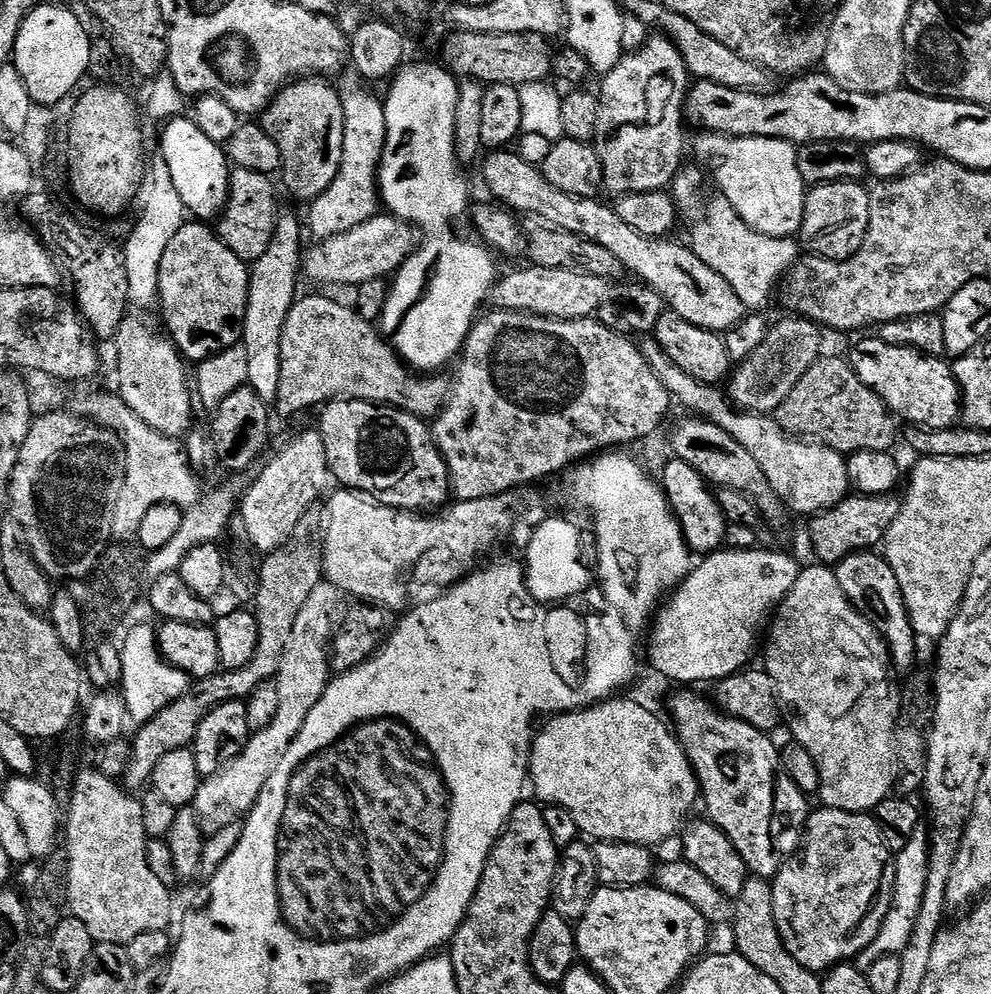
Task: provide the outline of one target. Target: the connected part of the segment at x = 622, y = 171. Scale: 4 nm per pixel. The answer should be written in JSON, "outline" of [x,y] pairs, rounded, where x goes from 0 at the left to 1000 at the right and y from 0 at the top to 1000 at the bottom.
{"outline":[[[669,34],[659,35],[653,44],[642,51],[626,57],[624,66],[608,77],[603,88],[605,118],[603,134],[609,137],[609,146],[604,146],[604,155],[609,164],[608,192],[619,193],[619,198],[633,197],[635,193],[665,193],[673,190],[682,180],[690,157],[690,125],[692,114],[690,98],[696,88],[696,73],[690,55]]]}

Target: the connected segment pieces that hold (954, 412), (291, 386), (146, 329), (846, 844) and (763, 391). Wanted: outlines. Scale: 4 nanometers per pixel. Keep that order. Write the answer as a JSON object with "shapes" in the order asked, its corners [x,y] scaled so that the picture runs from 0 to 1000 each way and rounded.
{"shapes":[[[[880,340],[865,344],[858,365],[874,388],[886,395],[892,407],[909,424],[917,423],[917,428],[942,433],[963,431],[970,426],[969,386],[956,361],[939,358],[925,350],[898,348],[898,344]]],[[[304,297],[302,301],[295,307],[292,316],[289,318],[288,327],[285,328],[285,342],[284,342],[284,379],[282,381],[281,394],[276,403],[276,410],[284,414],[287,419],[299,419],[302,414],[307,414],[310,410],[322,411],[324,408],[337,403],[346,402],[348,400],[353,402],[372,402],[375,406],[390,406],[394,410],[404,410],[407,414],[412,414],[415,419],[422,419],[425,421],[439,421],[443,419],[444,411],[447,410],[450,403],[452,403],[452,396],[454,393],[453,383],[447,382],[444,376],[425,376],[423,373],[417,372],[405,361],[400,351],[396,349],[395,345],[381,333],[380,327],[374,322],[362,317],[358,309],[352,308],[350,310],[347,306],[342,306],[339,302],[334,302],[331,298],[307,298]]],[[[133,312],[125,319],[115,339],[117,378],[121,381],[119,397],[155,433],[175,441],[186,441],[196,431],[196,394],[192,389],[192,374],[186,371],[188,363],[182,351],[169,337],[160,338],[160,334],[163,334],[162,327],[149,312]]],[[[830,811],[824,813],[811,830],[807,852],[792,865],[778,891],[781,928],[785,928],[785,940],[793,956],[797,956],[809,972],[827,980],[867,963],[891,939],[896,920],[902,912],[904,866],[901,854],[892,846],[892,836],[883,820]]],[[[802,317],[796,322],[787,322],[784,326],[782,323],[776,329],[769,348],[765,348],[759,358],[746,363],[745,369],[738,375],[733,394],[744,411],[782,415],[783,411],[789,408],[789,404],[793,404],[797,392],[801,392],[801,388],[809,384],[809,376],[813,376],[813,372],[817,372],[817,368],[821,368],[821,364],[826,362],[832,353],[832,335],[828,327],[822,321]]]]}

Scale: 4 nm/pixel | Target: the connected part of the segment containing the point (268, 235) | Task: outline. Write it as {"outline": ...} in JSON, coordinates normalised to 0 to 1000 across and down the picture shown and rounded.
{"outline":[[[235,168],[233,174],[230,202],[226,204],[226,212],[220,218],[220,236],[232,252],[236,252],[236,256],[240,256],[242,262],[255,264],[271,251],[285,209],[279,198],[279,189],[274,186],[274,177],[260,175],[260,171],[239,168]]]}

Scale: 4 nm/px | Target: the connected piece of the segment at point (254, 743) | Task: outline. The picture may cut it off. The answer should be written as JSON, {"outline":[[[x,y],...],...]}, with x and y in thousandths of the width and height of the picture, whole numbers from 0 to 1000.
{"outline":[[[330,586],[313,594],[313,602],[309,602],[309,606],[305,606],[305,614],[301,614],[301,626],[297,626],[293,650],[289,650],[283,676],[277,682],[281,698],[285,701],[281,709],[281,722],[276,722],[272,730],[254,736],[239,761],[226,766],[226,770],[215,781],[203,784],[196,812],[208,839],[225,835],[233,829],[241,829],[249,822],[260,807],[268,787],[272,787],[272,779],[276,779],[279,768],[289,759],[289,755],[293,755],[295,743],[305,734],[313,714],[321,710],[325,698],[331,693],[333,649],[341,631],[343,603],[343,593]]]}

